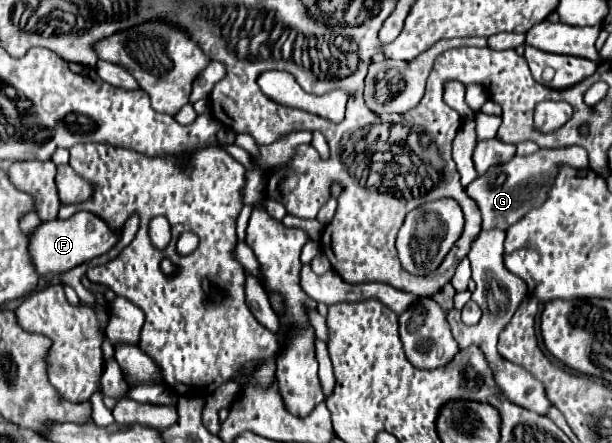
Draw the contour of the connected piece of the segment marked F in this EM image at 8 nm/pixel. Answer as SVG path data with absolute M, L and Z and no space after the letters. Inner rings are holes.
M78 211L70 219L52 219L40 223L30 235L28 235L28 255L32 265L36 267L38 275L60 275L70 271L76 265L88 263L94 257L104 255L110 251L120 237L116 237L100 217L92 215L90 211Z

